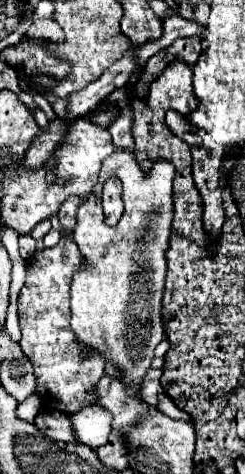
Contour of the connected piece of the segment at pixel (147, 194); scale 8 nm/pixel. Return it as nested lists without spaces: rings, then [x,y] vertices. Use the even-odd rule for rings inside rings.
[[[117,148],[111,156],[103,160],[99,182],[95,184],[87,202],[83,202],[77,210],[77,224],[73,230],[73,240],[79,246],[83,256],[83,264],[75,270],[71,282],[71,330],[77,340],[99,350],[107,362],[119,366],[125,374],[123,382],[127,384],[129,396],[139,396],[139,382],[153,360],[155,346],[165,338],[165,328],[161,322],[161,298],[165,288],[165,252],[169,248],[169,232],[173,222],[173,180],[177,176],[177,168],[169,160],[155,160],[149,172],[143,172],[137,164],[133,152]],[[107,178],[119,178],[123,182],[123,202],[125,212],[117,226],[107,226],[101,210],[101,188]]]

